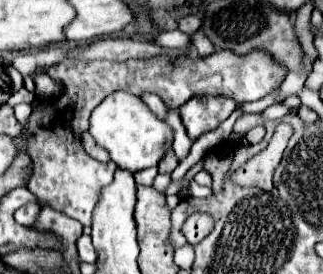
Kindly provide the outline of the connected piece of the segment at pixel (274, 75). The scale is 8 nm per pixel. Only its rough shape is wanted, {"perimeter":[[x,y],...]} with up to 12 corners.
{"perimeter":[[267,53],[67,59],[29,119],[31,193],[91,225],[113,163],[81,147],[113,91],[257,101],[285,79]]}

